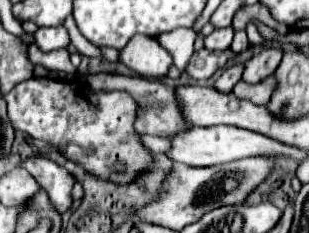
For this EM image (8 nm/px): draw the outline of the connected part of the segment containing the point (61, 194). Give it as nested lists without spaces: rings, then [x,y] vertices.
[[[28,158],[20,166],[26,168],[36,178],[36,182],[48,192],[52,204],[60,214],[70,208],[70,188],[74,184],[74,178],[66,172],[66,168],[58,166],[48,158]]]

